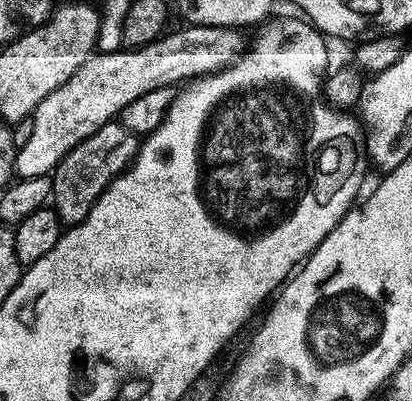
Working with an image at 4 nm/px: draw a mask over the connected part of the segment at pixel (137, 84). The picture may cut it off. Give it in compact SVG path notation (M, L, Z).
M191 24L184 28L166 32L149 45L122 47L116 53L97 51L88 57L67 83L55 87L55 91L35 107L31 114L31 135L27 144L17 149L16 176L49 177L72 148L112 122L125 110L127 103L135 103L139 95L180 86L194 77L224 69L242 50L241 37L237 34L240 32L236 28Z

